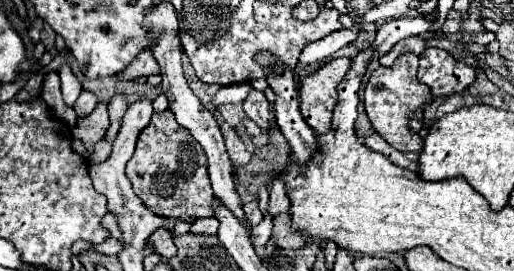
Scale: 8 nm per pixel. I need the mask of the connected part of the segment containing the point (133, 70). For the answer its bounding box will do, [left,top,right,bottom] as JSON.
[119,51,159,81]

